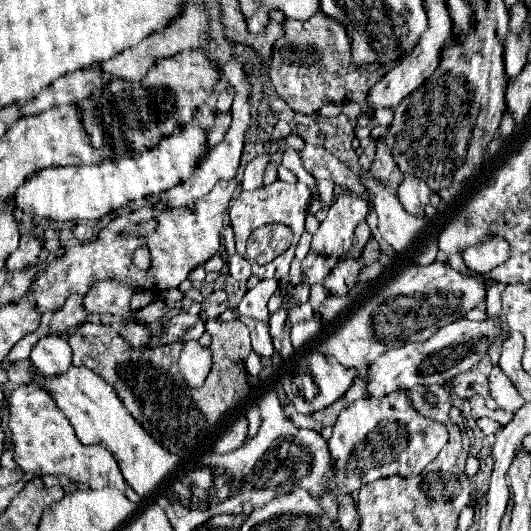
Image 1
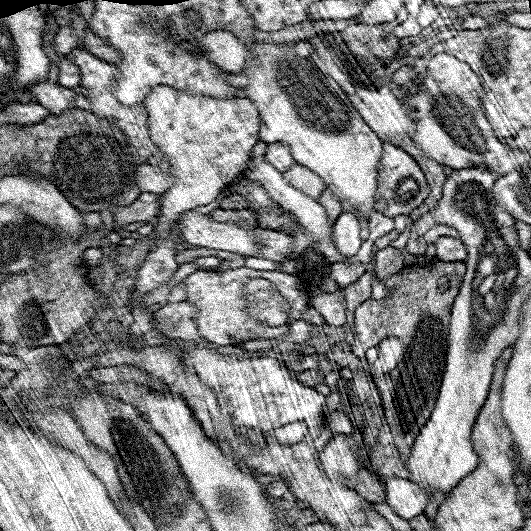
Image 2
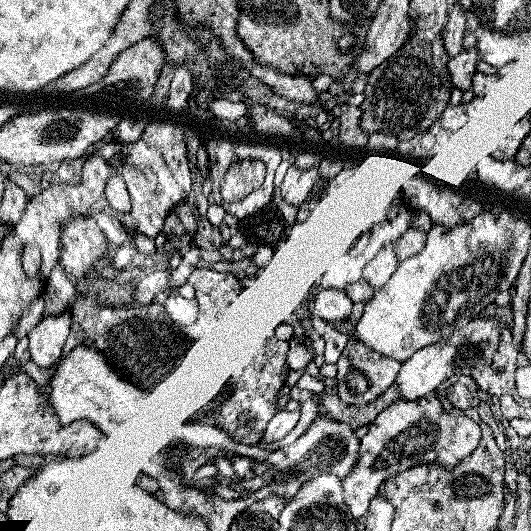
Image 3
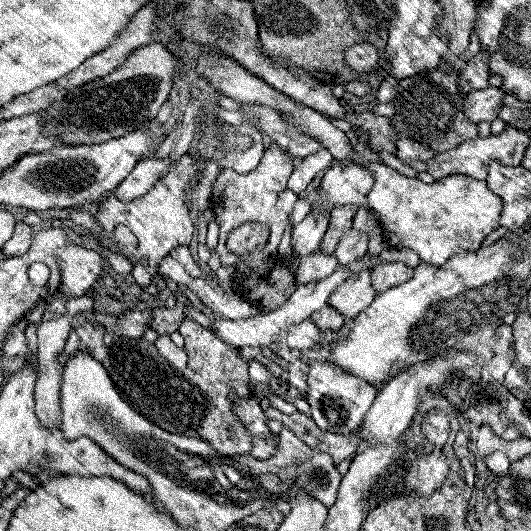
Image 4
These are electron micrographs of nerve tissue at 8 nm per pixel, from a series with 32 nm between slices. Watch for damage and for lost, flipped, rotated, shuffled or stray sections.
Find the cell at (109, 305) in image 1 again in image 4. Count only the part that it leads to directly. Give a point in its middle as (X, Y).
(78, 266)

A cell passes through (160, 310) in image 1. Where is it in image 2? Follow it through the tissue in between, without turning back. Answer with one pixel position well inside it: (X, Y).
(356, 413)

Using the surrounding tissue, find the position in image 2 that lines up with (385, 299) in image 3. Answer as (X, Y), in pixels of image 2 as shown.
(332, 171)

